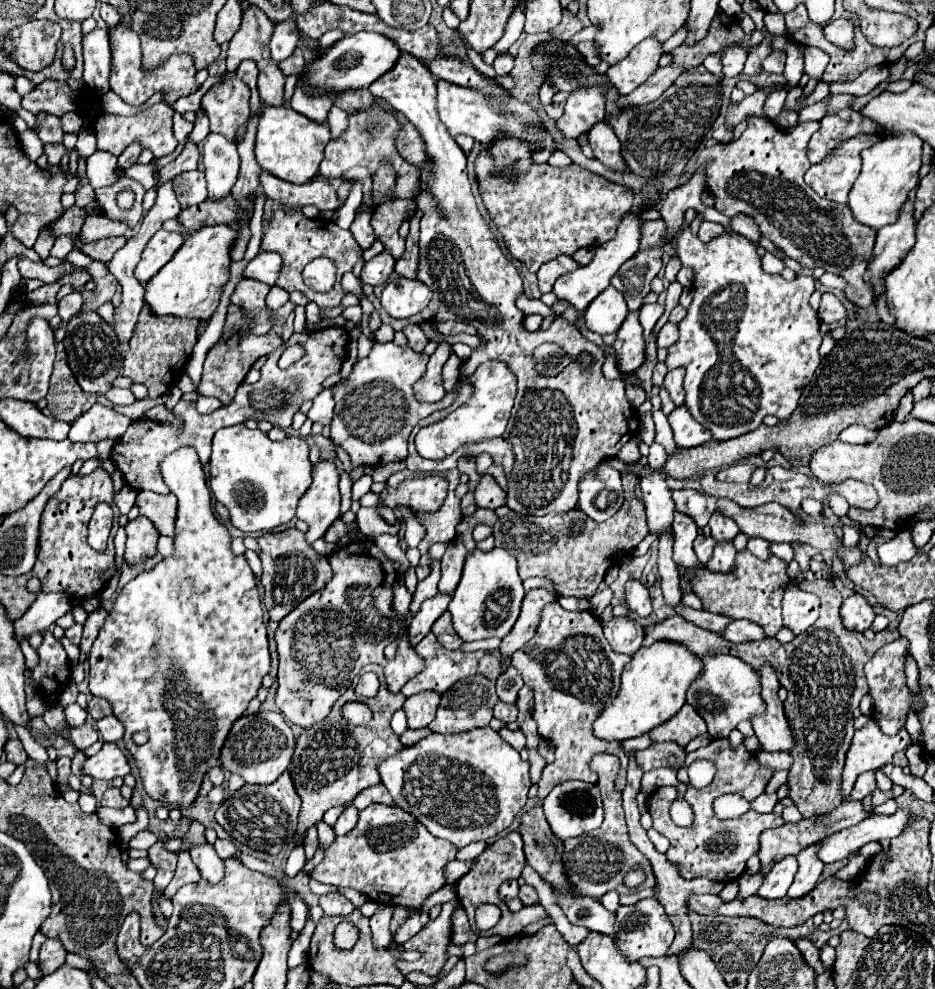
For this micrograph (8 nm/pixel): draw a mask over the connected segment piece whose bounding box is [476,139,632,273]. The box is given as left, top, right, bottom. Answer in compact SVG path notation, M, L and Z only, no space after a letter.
M500 139L500 143L494 143L492 151L480 151L476 159L476 177L484 205L498 231L504 235L512 257L536 273L540 265L556 259L558 255L572 255L582 247L594 249L612 239L616 223L620 223L620 215L632 207L632 189L612 183L576 163L556 169L548 163L534 165L530 157L532 155L528 155L528 147L524 147L524 143L516 143L516 139Z

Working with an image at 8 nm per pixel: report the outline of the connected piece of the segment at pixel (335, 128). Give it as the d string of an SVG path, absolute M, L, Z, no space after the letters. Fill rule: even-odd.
M332 107L330 117L328 117L328 127L330 127L330 137L338 139L344 129L348 126L348 115L345 111L340 111L338 107Z

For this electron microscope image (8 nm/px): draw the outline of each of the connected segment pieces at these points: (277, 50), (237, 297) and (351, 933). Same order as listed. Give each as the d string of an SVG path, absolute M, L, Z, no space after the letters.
M284 21L284 23L276 23L274 27L274 35L270 39L270 51L272 51L272 59L276 63L284 61L286 57L292 55L292 51L298 45L298 39L294 39L294 31L296 31L296 23Z
M242 279L232 297L230 297L230 303L246 309L246 311L260 311L260 309L266 309L266 295L268 295L270 287L266 283L260 283L260 281L254 281L254 279Z
M340 921L334 931L334 947L348 951L356 945L356 941L358 941L358 929L348 921Z

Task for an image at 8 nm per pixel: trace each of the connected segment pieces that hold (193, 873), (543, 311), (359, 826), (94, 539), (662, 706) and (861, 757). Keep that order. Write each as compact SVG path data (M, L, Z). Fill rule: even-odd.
M184 853L184 855L178 855L178 869L176 869L176 875L172 879L172 883L166 887L164 895L168 899L172 899L176 895L176 891L186 885L186 883L198 883L200 881L200 873L196 871L196 865L192 863L190 855Z
M524 293L518 295L518 299L516 299L516 307L518 307L522 313L540 313L542 317L546 317L546 315L552 313L550 307L544 305L540 299L532 299L532 297L524 295Z
M372 805L360 811L352 833L330 843L312 879L336 887L352 887L380 905L420 909L432 893L446 885L444 867L456 859L456 853L458 849L452 843L434 837L414 815L396 805Z
M99 503L88 525L88 543L90 543L92 549L96 549L96 551L106 549L106 541L108 541L112 523L112 508L107 503Z
M658 641L650 647L640 647L632 661L624 667L622 685L612 703L608 703L592 725L592 733L602 741L626 741L650 733L654 727L672 719L686 703L686 689L700 675L700 657L684 645Z
M874 719L868 721L862 729L854 733L852 745L846 753L846 763L842 771L842 797L844 801L850 797L850 791L856 783L856 777L866 771L878 771L884 765L892 763L894 753L904 751L908 745L912 745L908 731L900 731L894 737L884 735Z

